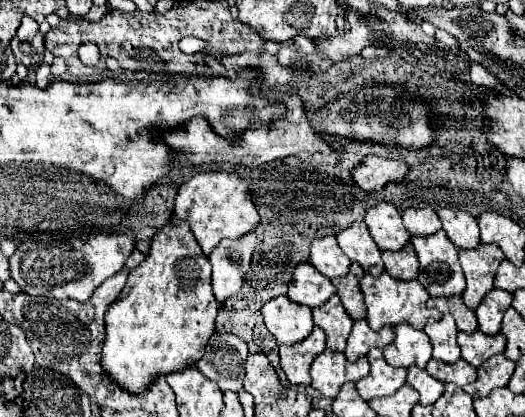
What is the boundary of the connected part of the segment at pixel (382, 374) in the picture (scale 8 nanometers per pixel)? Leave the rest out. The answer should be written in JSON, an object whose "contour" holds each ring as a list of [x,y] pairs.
{"contour":[[[371,349],[367,353],[367,359],[369,359],[369,365],[371,365],[371,373],[365,379],[357,381],[357,391],[365,401],[371,401],[375,397],[393,395],[401,385],[405,385],[407,369],[391,367],[383,359],[381,349]]]}

